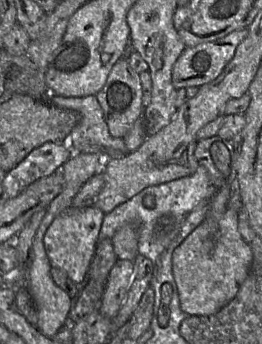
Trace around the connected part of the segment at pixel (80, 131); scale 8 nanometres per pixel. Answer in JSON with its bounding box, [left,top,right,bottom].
[47,92,126,155]

